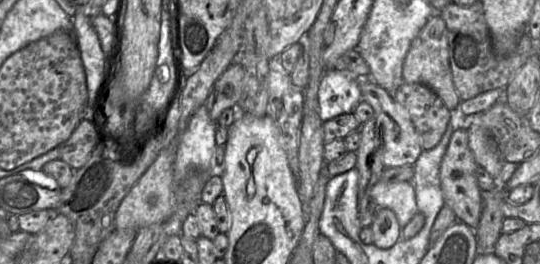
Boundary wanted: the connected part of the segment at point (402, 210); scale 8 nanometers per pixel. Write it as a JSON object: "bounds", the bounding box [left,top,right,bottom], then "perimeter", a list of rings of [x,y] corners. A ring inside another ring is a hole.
{"bounds":[369,180,418,228],"perimeter":[[[379,180],[372,187],[369,197],[379,208],[392,210],[401,228],[418,212],[412,182],[389,183]]]}

